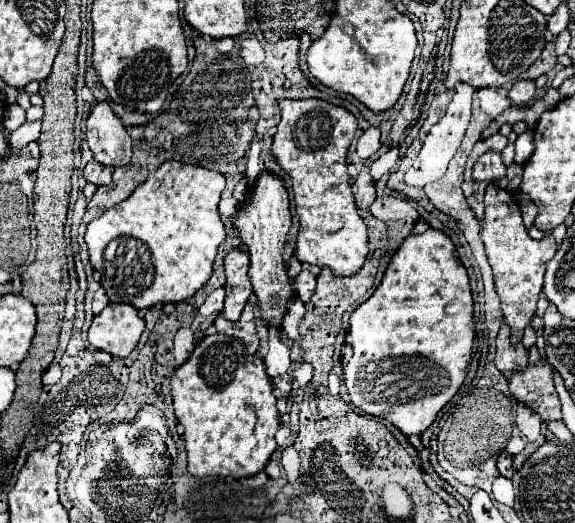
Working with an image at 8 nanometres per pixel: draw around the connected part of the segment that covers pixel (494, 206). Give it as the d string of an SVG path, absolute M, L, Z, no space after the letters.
M488 186L484 204L486 204L486 214L482 220L480 236L486 246L488 262L494 270L496 292L502 302L502 312L504 312L506 324L512 330L512 344L516 344L522 340L524 328L534 318L536 302L542 292L546 264L550 262L550 258L554 258L558 246L556 246L552 234L546 234L546 238L542 238L542 240L532 240L528 236L528 230L522 224L520 208L510 192L506 192L498 186Z

